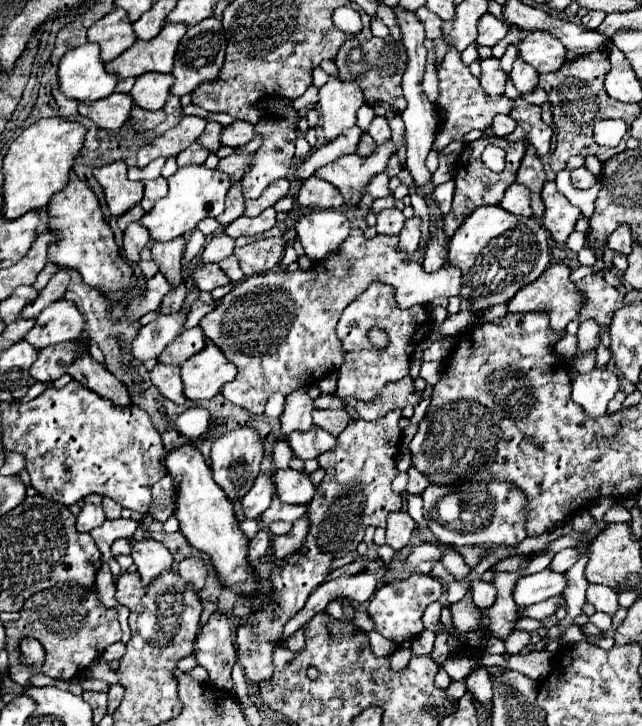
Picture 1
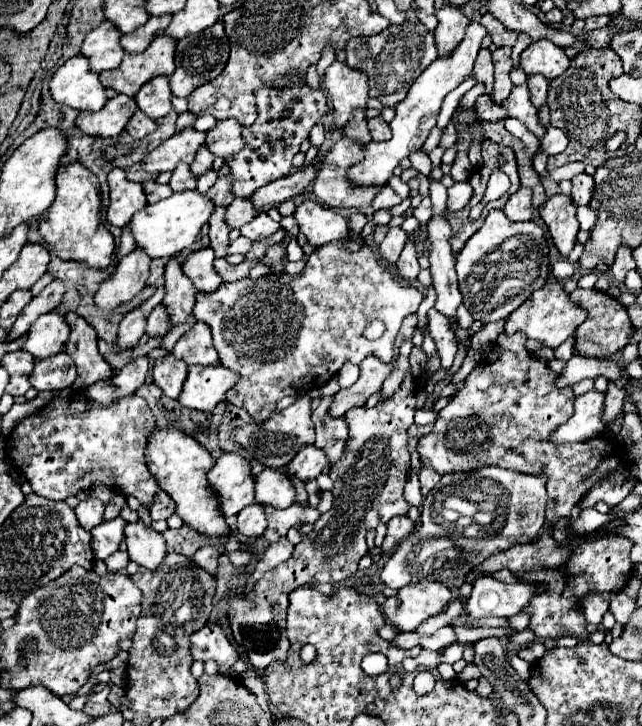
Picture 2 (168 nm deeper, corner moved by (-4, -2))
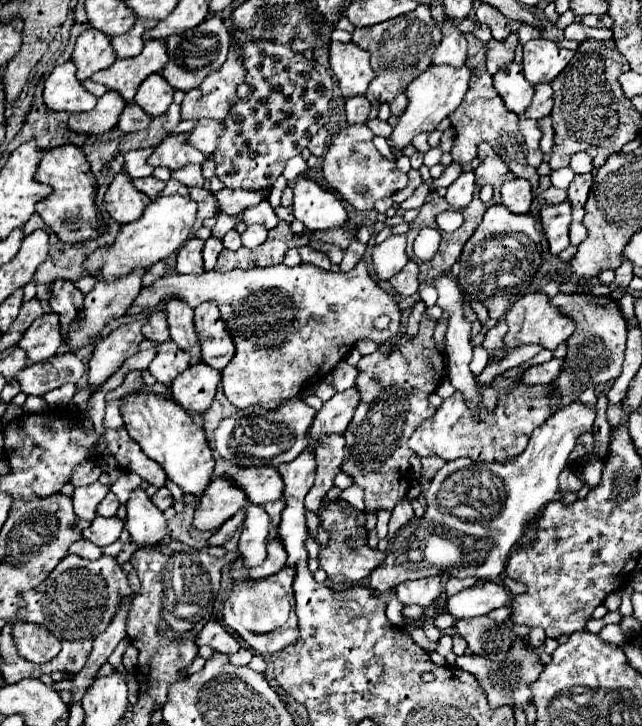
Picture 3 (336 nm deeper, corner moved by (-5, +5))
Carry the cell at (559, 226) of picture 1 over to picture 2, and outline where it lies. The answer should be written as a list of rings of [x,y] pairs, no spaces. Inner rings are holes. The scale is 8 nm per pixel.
[[[553,195],[541,207],[541,217],[549,227],[551,239],[557,245],[559,253],[567,257],[577,241],[577,231],[579,231],[575,203],[567,195]]]

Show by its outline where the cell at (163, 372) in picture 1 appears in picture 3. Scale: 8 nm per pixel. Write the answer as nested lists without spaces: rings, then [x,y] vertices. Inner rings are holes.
[[[172,340],[158,344],[156,356],[150,362],[148,372],[160,382],[170,384],[178,374],[182,374],[188,368],[188,354],[184,354]]]

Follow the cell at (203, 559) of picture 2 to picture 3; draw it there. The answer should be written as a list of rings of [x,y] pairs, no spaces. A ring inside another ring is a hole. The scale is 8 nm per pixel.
[[[240,510],[238,514],[234,514],[228,522],[224,522],[222,526],[220,526],[220,530],[208,540],[208,546],[220,546],[220,544],[224,544],[226,540],[230,540],[232,538],[232,534],[236,532],[236,528],[244,522],[244,518],[246,518],[246,512],[244,510]]]

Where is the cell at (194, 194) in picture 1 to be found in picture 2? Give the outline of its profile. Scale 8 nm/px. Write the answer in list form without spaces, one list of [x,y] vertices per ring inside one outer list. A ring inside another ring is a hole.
[[[187,189],[181,193],[175,191],[169,199],[163,199],[155,205],[147,205],[141,211],[137,211],[129,227],[133,231],[137,247],[147,249],[149,257],[173,257],[195,243],[201,227],[209,221],[213,211],[215,203],[209,197],[201,195],[197,189]]]

